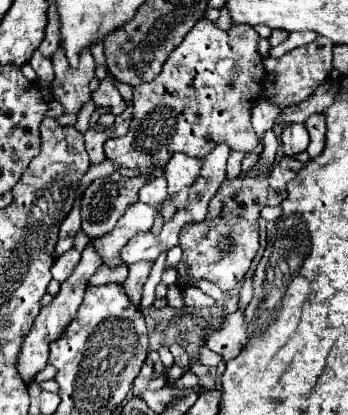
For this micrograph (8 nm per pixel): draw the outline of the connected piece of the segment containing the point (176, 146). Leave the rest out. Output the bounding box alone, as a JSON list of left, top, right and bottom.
[105,18,265,178]

